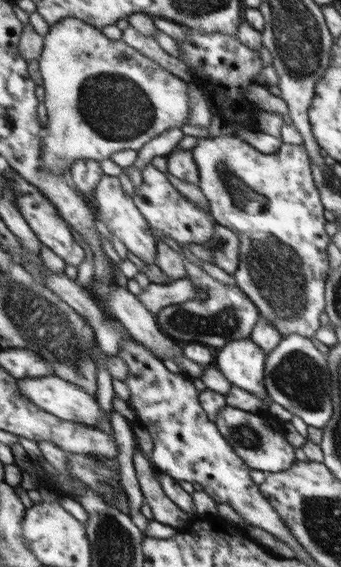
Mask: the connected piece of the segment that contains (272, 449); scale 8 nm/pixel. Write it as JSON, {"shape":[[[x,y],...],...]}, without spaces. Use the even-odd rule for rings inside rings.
{"shape":[[[225,405],[214,416],[214,423],[217,425],[223,438],[232,446],[232,449],[243,459],[243,462],[250,468],[262,470],[266,474],[283,472],[295,464],[295,452],[288,440],[283,436],[283,429],[275,430],[276,423],[270,417],[263,420],[261,413],[250,413],[239,408]]]}

